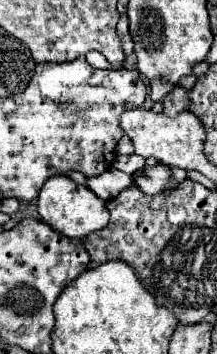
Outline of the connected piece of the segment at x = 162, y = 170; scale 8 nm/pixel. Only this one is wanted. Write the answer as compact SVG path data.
M156 164L152 168L146 168L144 174L136 174L134 180L142 188L142 192L162 194L164 188L168 186L168 182L172 180L172 172L170 172L170 168L166 168L162 164Z

